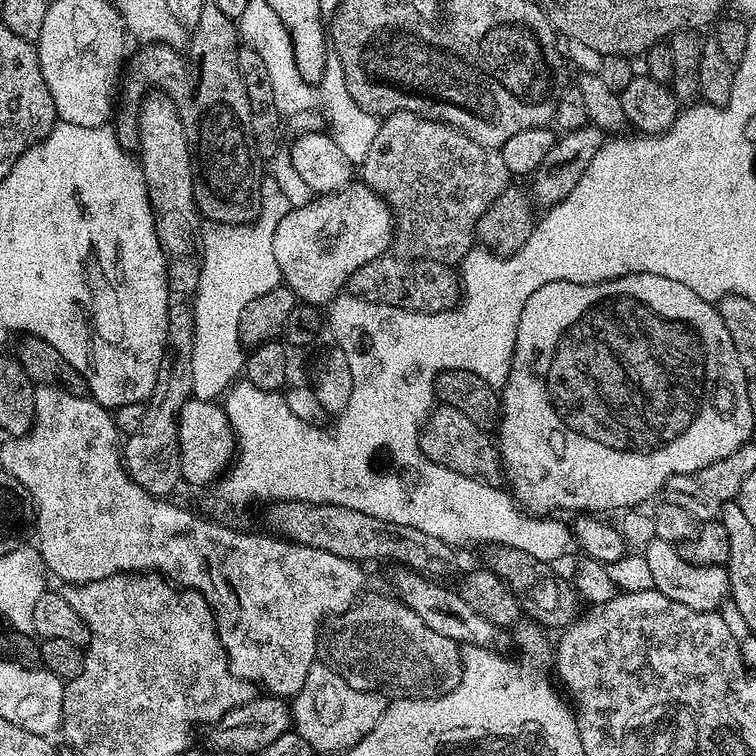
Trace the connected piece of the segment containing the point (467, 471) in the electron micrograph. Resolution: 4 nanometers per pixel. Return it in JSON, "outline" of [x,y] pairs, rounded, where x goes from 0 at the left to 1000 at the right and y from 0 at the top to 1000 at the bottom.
{"outline":[[[586,537],[573,538],[556,569],[556,589],[558,601],[563,601],[563,606],[606,627],[628,635],[640,635],[652,643],[660,642],[661,634],[664,636],[668,634],[669,626],[661,606],[661,595],[653,586],[652,578],[632,563],[627,563],[627,558],[622,558],[622,553],[611,548],[611,542]]]}

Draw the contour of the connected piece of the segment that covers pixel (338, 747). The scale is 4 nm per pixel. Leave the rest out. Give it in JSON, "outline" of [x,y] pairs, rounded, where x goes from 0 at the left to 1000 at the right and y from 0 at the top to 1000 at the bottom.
{"outline":[[[419,876],[410,881],[410,892],[405,892],[405,902],[385,933],[389,967],[410,981],[414,996],[454,997],[500,960],[515,927],[501,915],[470,915],[440,884]]]}

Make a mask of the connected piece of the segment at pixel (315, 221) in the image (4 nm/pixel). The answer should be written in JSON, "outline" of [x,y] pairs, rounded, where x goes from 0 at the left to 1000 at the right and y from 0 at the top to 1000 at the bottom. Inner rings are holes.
{"outline":[[[467,241],[446,254],[419,258],[407,271],[382,274],[378,288],[373,288],[362,304],[362,344],[368,347],[372,372],[390,389],[393,398],[434,405],[456,385],[460,370],[475,353],[509,337],[520,323],[519,276],[485,243]]]}

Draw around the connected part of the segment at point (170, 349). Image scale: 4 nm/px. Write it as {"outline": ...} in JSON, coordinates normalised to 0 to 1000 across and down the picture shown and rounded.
{"outline":[[[201,119],[185,136],[181,155],[183,216],[190,226],[201,282],[206,284],[206,308],[222,343],[222,443],[204,516],[189,536],[185,562],[171,577],[168,573],[163,583],[161,607],[171,632],[189,651],[208,659],[222,659],[241,640],[233,552],[245,532],[255,528],[258,429],[254,410],[265,362],[262,313],[267,307],[267,287],[254,250],[254,200],[249,197],[249,184],[230,135],[217,122]]]}

